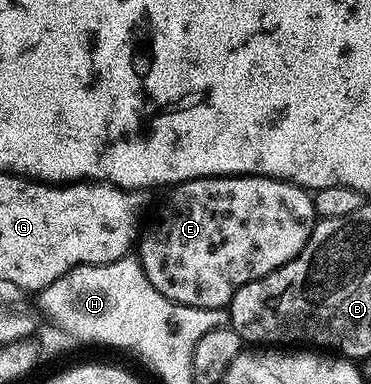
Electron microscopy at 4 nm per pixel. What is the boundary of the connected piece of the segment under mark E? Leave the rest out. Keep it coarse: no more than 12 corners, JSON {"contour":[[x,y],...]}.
{"contour":[[269,176],[174,185],[137,255],[185,306],[227,308],[317,223]]}

